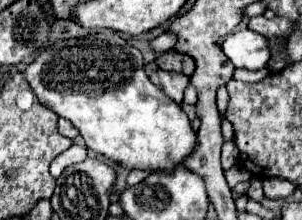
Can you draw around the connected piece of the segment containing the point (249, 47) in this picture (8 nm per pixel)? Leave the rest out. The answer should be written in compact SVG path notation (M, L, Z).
M241 29L225 35L225 39L221 39L221 49L239 69L257 71L269 61L267 39L251 29Z

